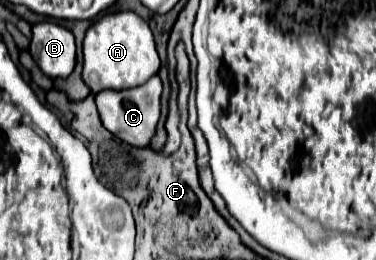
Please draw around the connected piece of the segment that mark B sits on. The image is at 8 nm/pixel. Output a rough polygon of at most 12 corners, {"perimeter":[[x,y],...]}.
{"perimeter":[[53,21],[33,25],[29,53],[47,77],[69,77],[75,37]]}

